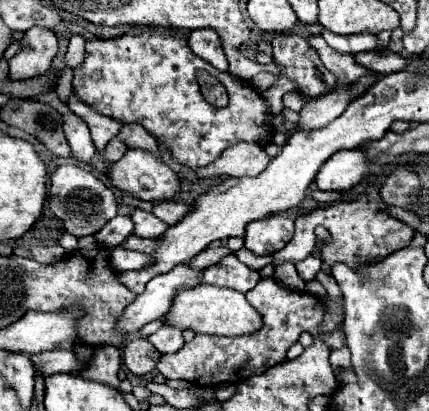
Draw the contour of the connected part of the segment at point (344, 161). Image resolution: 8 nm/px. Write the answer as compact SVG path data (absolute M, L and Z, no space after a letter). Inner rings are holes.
M338 152L332 156L332 160L324 163L324 168L320 168L320 176L316 176L316 188L328 192L350 190L362 180L362 176L366 176L366 162L364 166L360 162L364 162L362 152L360 158L356 152Z

